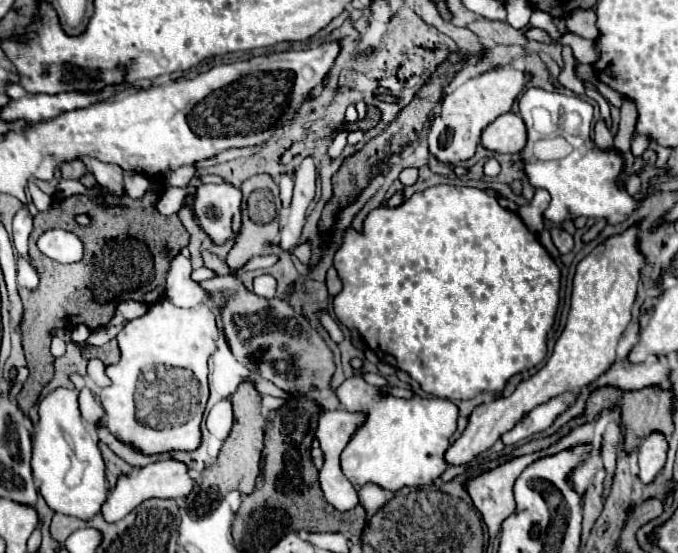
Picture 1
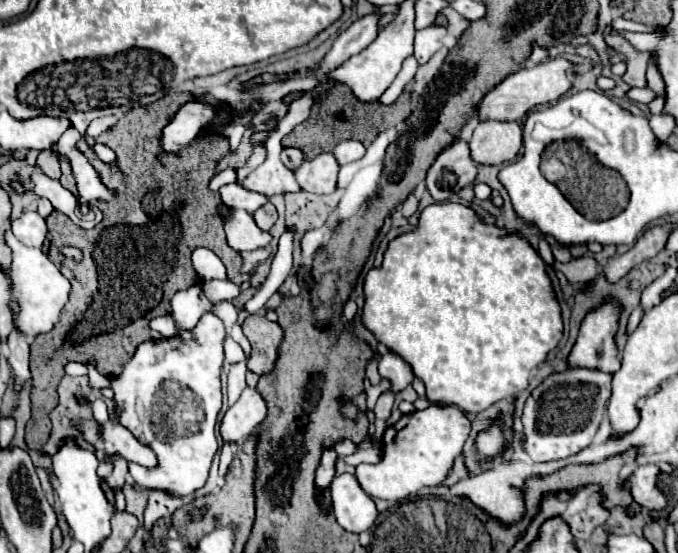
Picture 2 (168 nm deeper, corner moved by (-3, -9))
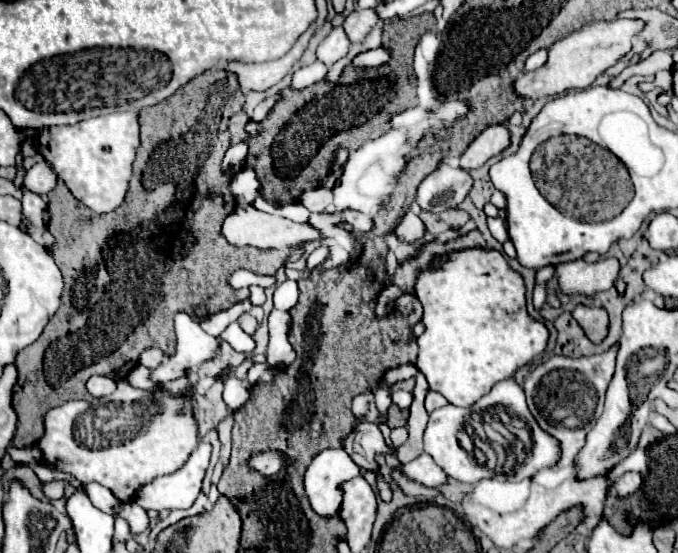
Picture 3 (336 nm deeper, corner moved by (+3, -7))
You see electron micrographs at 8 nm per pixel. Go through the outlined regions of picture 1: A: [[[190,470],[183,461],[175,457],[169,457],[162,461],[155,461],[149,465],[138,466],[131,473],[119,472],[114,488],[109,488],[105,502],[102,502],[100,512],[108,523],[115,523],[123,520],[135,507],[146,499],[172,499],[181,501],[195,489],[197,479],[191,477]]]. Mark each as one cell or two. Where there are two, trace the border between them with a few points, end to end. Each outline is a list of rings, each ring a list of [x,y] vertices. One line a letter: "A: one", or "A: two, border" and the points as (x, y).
A: one

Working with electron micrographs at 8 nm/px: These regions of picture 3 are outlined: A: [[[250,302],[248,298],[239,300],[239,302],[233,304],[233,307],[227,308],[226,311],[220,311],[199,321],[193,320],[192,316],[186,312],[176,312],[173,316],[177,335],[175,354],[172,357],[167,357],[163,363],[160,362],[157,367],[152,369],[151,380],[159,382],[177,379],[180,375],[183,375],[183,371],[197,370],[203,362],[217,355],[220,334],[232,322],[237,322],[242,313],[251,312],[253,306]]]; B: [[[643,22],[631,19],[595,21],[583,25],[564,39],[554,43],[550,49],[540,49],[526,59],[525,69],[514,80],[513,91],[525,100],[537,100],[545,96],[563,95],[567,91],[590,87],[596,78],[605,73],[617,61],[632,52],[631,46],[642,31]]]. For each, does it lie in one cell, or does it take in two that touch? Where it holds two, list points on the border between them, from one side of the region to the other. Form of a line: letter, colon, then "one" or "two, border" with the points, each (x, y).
A: two, border (199, 321), (199, 325), (208, 334), (219, 338)
B: two, border (547, 49), (544, 63), (534, 69), (524, 69)

